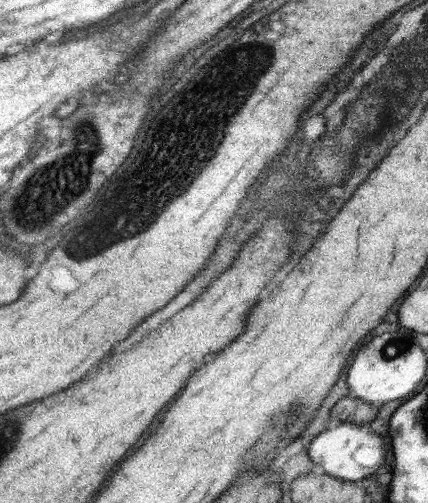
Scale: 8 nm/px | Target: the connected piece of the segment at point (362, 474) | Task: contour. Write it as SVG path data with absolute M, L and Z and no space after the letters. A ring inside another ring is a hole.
M339 424L336 428L322 431L305 446L310 460L316 465L321 465L325 473L354 482L361 482L363 478L372 480L378 475L380 466L386 464L386 454L390 452L388 435L374 432L369 424Z

